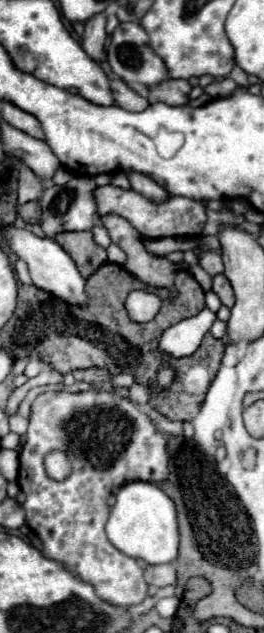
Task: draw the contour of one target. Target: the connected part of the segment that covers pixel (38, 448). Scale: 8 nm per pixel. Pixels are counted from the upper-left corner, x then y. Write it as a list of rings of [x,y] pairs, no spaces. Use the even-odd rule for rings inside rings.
[[[105,388],[77,394],[39,394],[31,406],[25,444],[19,452],[19,488],[27,496],[23,504],[27,526],[39,534],[43,554],[91,584],[101,600],[123,608],[141,604],[147,596],[143,570],[135,558],[119,552],[105,534],[107,496],[133,480],[163,482],[169,476],[167,464],[165,436],[127,398],[119,398]],[[53,450],[75,458],[71,460],[71,474],[61,482],[49,478],[43,466],[45,452]]]

